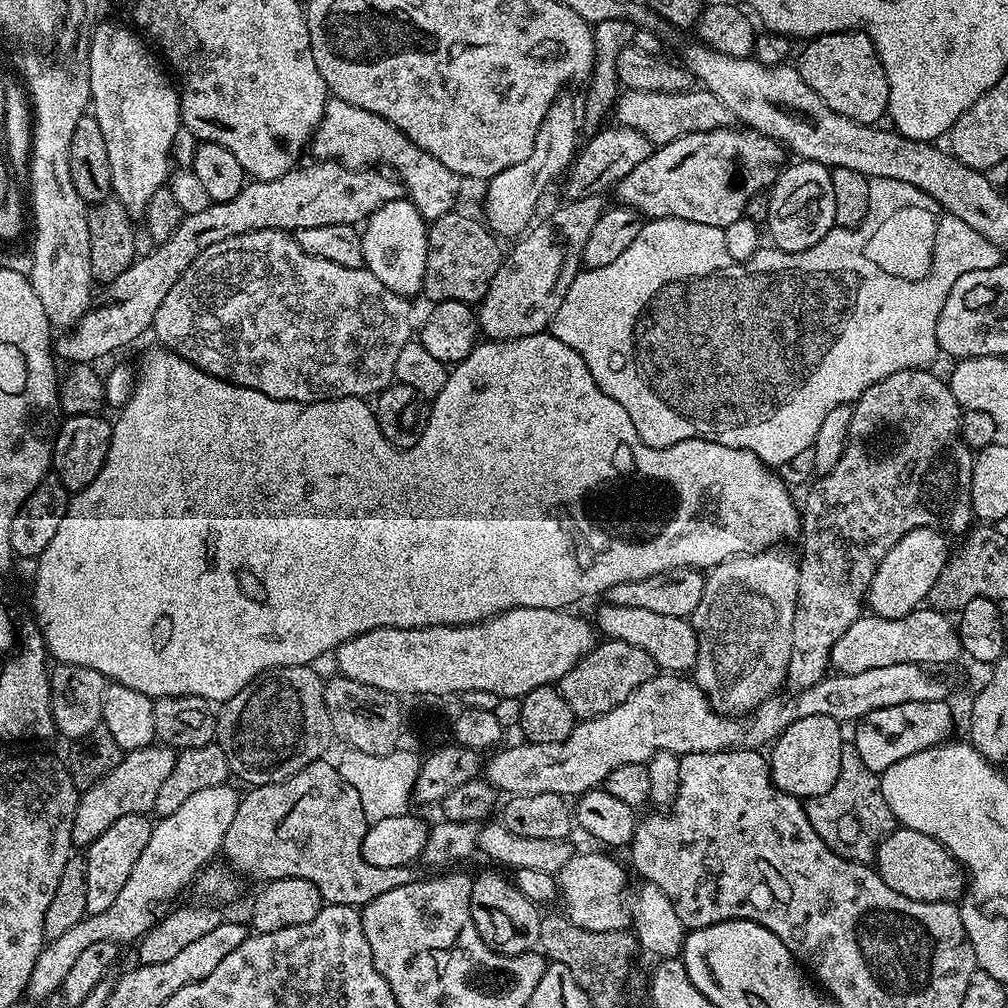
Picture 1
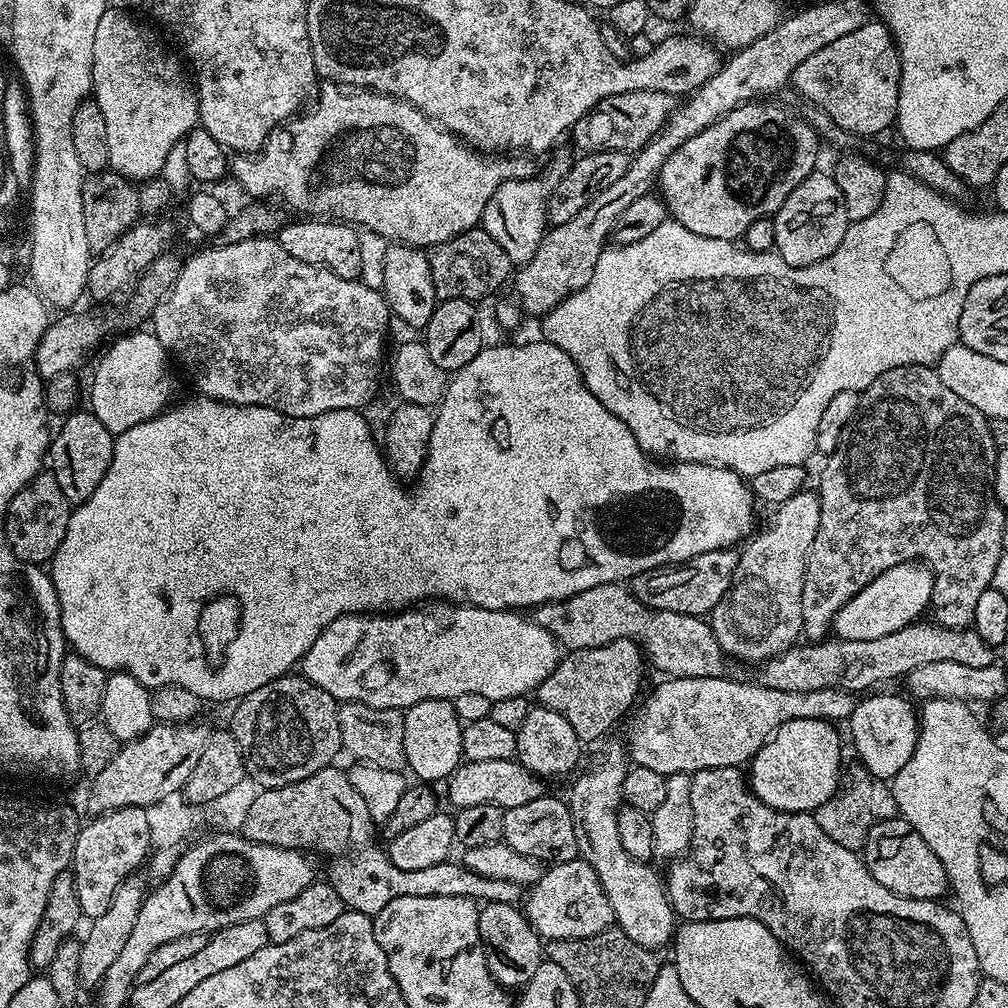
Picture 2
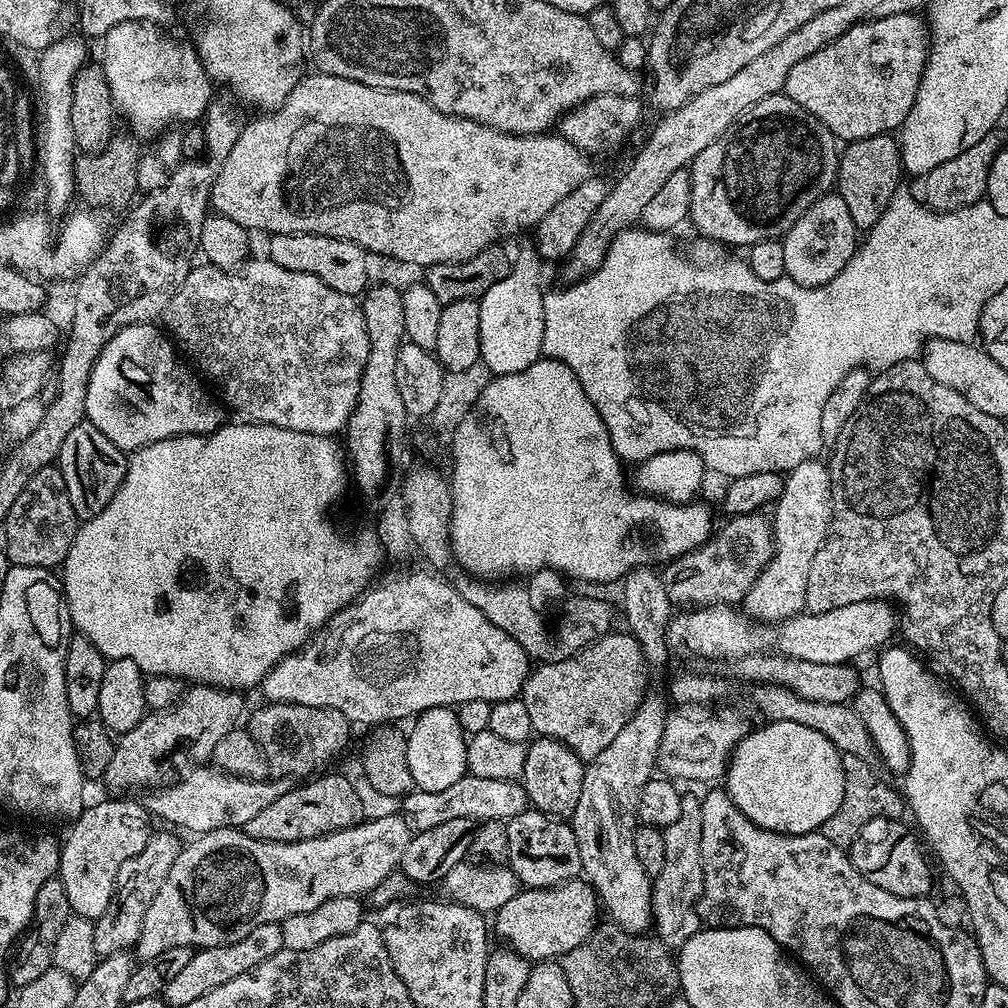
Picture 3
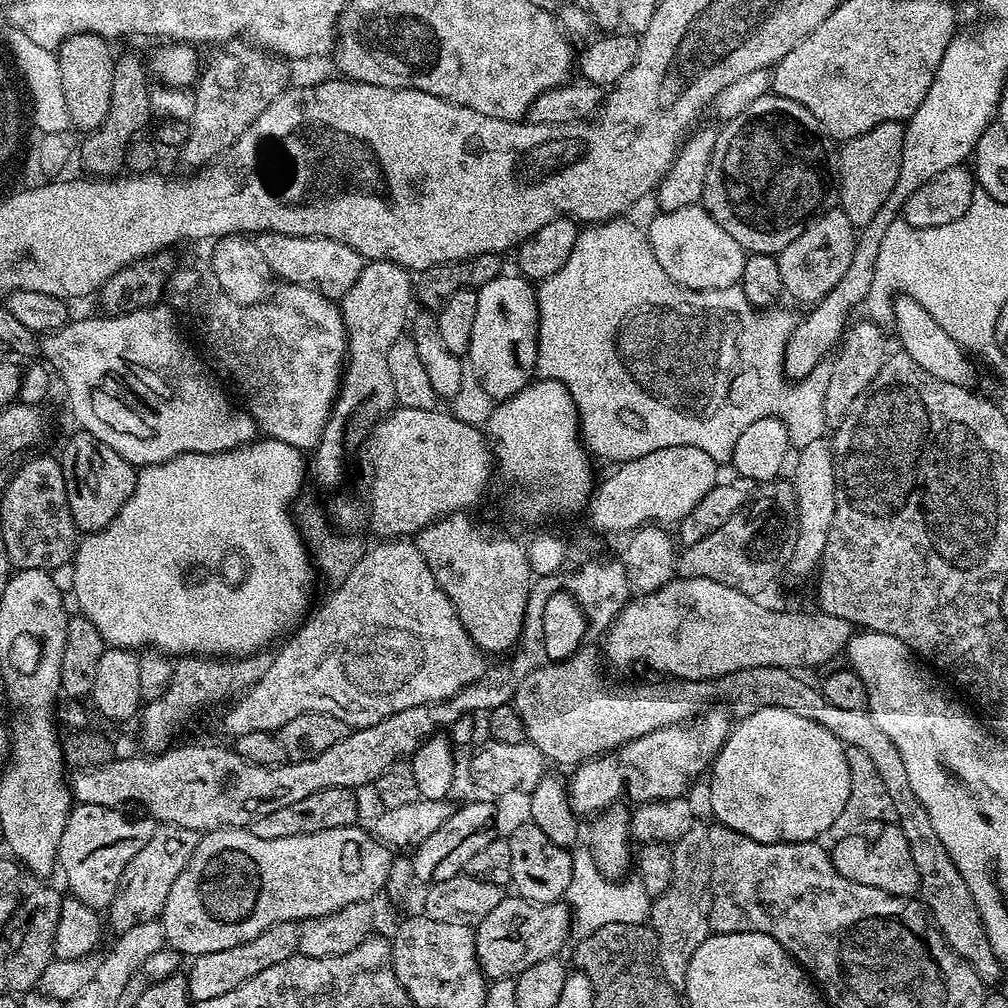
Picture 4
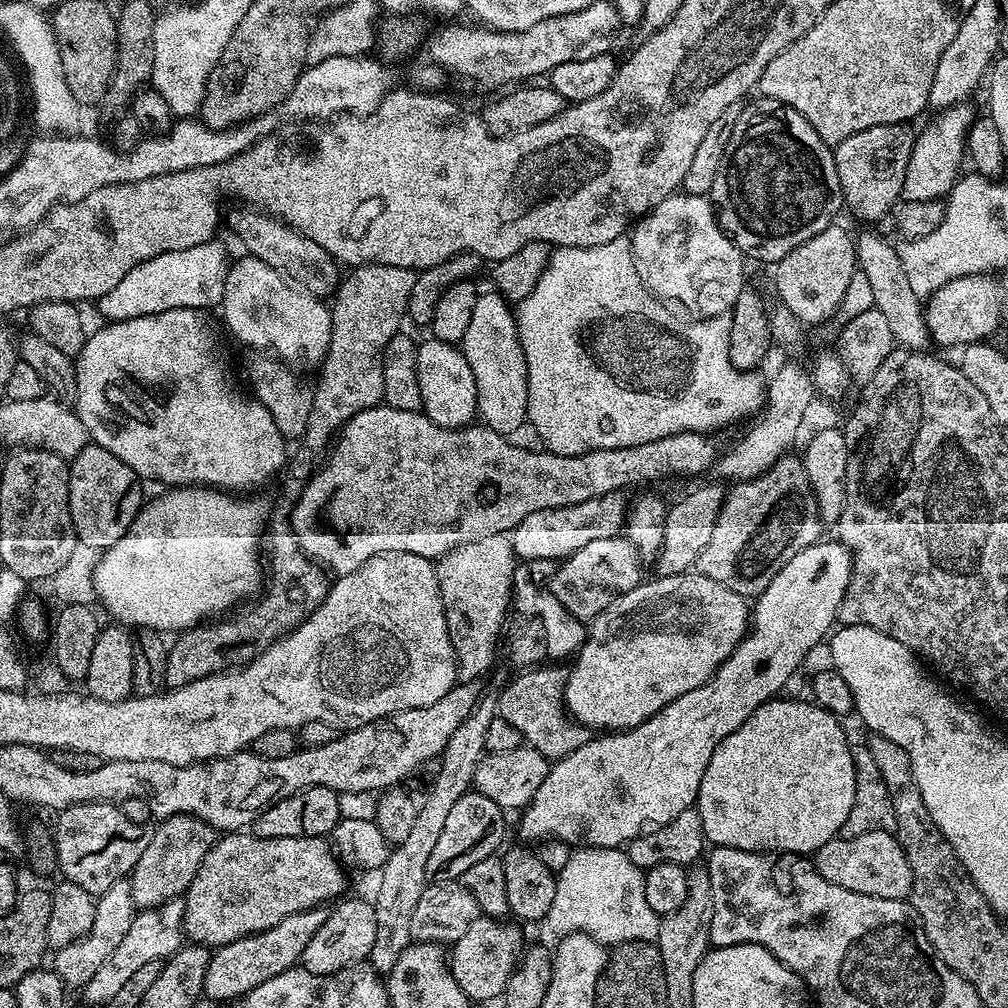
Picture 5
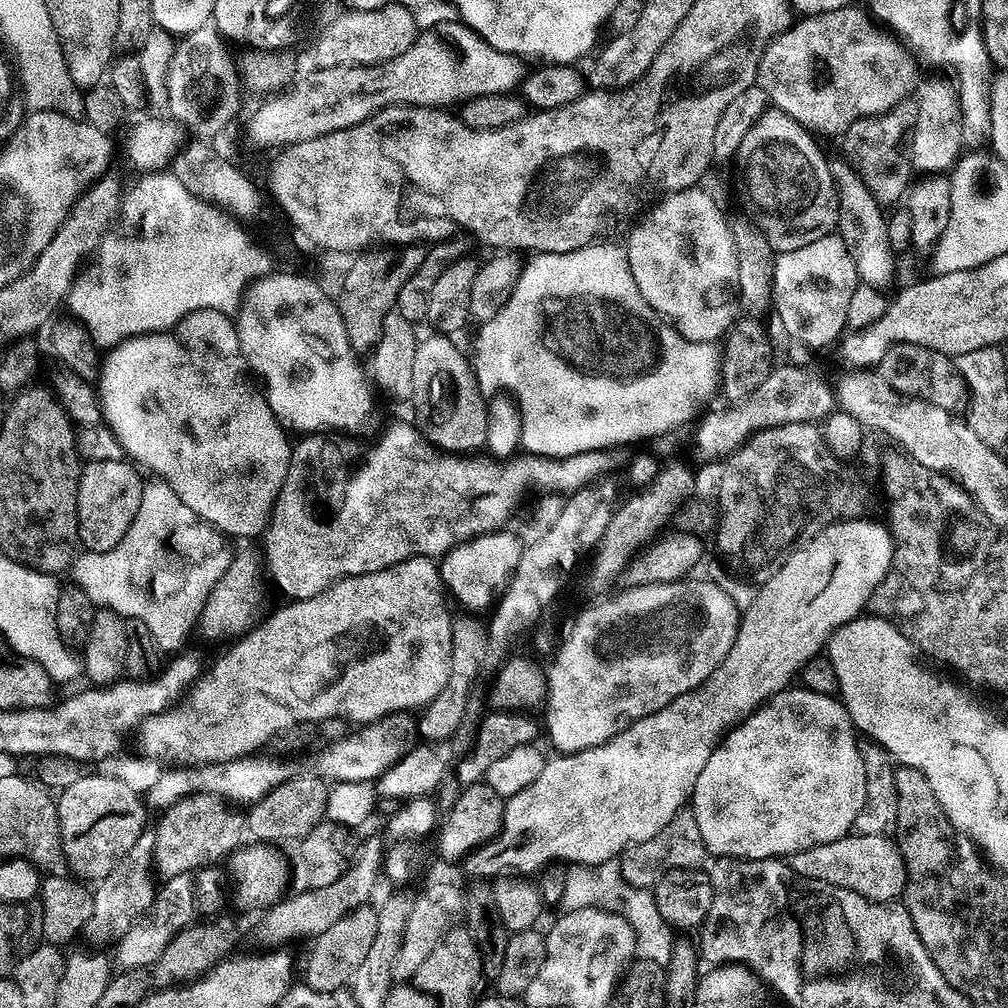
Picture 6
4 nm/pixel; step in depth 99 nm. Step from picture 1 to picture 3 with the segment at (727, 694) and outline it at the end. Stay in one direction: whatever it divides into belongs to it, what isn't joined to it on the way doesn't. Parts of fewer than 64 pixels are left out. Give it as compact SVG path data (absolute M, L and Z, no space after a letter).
M820 458L798 462L784 476L784 489L776 500L772 521L772 557L744 595L742 608L757 622L779 622L805 611L806 578L810 562L822 546L832 521L832 483L828 464Z

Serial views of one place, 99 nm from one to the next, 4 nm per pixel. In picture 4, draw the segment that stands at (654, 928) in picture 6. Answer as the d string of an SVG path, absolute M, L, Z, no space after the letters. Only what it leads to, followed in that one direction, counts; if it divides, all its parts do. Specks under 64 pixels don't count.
M588 850L572 852L570 886L564 891L564 900L572 913L573 937L579 938L602 930L602 926L611 924L643 924L650 916L650 898L641 886L639 879L612 879L598 870L595 860Z

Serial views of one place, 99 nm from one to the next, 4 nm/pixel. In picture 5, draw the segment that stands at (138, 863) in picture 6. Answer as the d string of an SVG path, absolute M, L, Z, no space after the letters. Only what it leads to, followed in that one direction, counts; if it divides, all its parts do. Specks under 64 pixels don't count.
M127 879L114 882L110 890L106 890L101 896L96 897L96 909L94 910L94 926L78 942L70 942L70 946L62 946L55 949L56 956L50 960L51 971L60 975L60 981L69 989L83 989L90 978L102 967L102 962L114 954L114 949L122 942L122 937L130 930L130 922L134 922L138 909L134 898L130 894L130 886Z

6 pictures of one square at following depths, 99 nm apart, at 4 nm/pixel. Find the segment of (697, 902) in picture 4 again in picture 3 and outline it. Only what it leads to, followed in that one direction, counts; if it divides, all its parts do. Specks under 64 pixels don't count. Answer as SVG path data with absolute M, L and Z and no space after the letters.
M681 795L680 809L678 818L670 822L663 828L664 842L666 850L664 851L665 861L662 862L662 870L652 880L652 921L655 935L659 936L660 941L670 950L679 950L686 938L690 938L695 932L700 931L702 925L700 915L696 912L696 903L704 889L704 879L702 878L702 810L700 809L700 800L697 797Z

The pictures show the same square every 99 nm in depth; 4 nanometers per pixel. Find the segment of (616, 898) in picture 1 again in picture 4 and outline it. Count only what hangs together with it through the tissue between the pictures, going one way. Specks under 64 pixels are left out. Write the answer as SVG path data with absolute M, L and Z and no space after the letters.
M515 894L505 895L482 918L474 928L476 934L476 957L480 963L480 971L489 981L515 978L522 970L534 966L534 962L542 962L551 956L560 956L563 946L570 940L572 931L572 913L567 903L535 904Z

